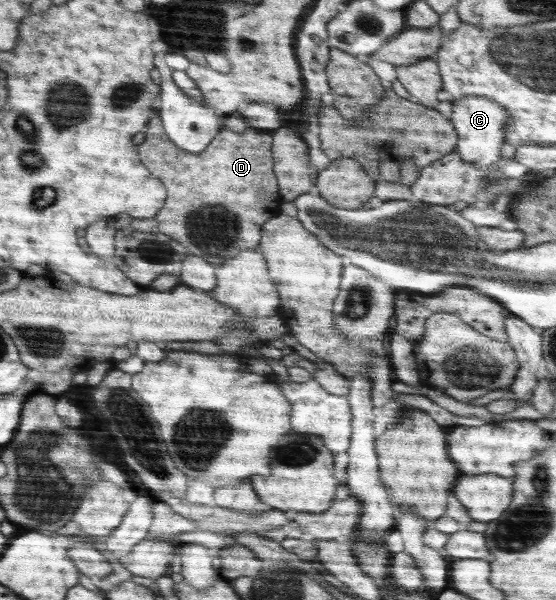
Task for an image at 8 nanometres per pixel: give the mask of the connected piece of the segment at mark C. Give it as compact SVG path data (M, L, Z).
M476 95L456 100L452 104L452 124L458 134L457 149L459 156L479 168L494 166L501 159L501 149L505 143L504 126L508 122L509 111L494 100L479 98Z

